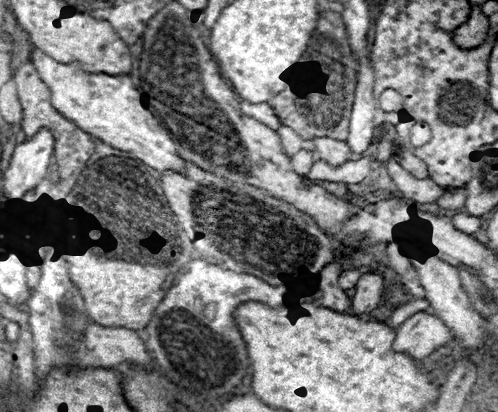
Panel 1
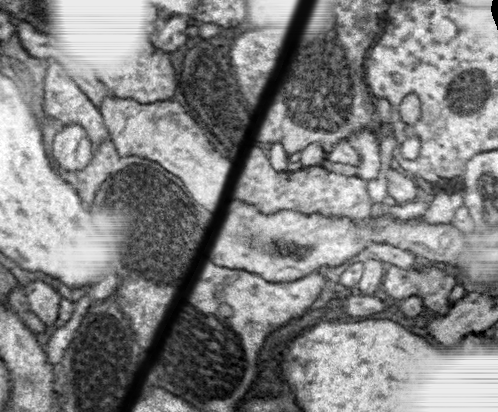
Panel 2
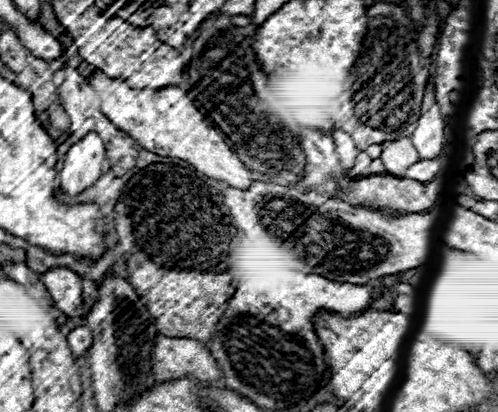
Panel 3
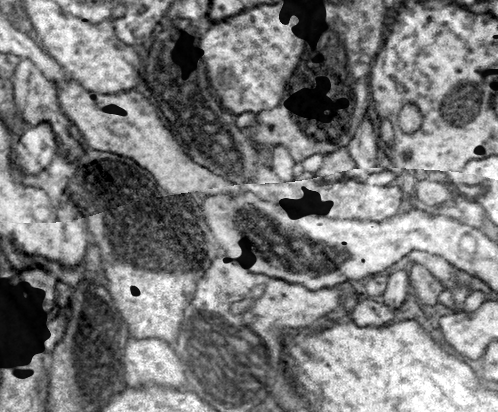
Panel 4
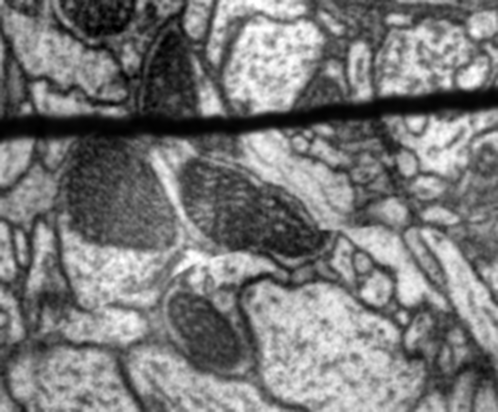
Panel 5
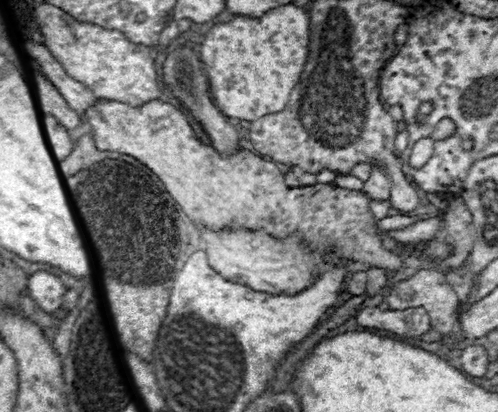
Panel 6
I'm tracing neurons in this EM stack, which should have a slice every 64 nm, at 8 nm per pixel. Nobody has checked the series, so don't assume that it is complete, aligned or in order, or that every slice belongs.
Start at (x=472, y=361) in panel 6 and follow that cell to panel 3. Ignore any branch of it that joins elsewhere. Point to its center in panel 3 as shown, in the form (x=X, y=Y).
(x=496, y=351)

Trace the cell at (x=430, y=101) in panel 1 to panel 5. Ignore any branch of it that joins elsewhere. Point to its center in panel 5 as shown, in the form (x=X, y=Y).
(x=413, y=75)

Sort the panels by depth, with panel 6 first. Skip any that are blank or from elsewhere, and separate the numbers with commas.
6, 2, 4, 3, 1, 5

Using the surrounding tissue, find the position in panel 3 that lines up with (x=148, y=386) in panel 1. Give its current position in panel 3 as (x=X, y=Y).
(x=210, y=391)

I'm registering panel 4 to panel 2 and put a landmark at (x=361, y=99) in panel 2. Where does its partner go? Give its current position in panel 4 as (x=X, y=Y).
(x=366, y=110)

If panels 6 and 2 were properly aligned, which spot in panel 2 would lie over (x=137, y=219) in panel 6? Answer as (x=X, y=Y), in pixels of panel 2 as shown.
(x=166, y=223)

